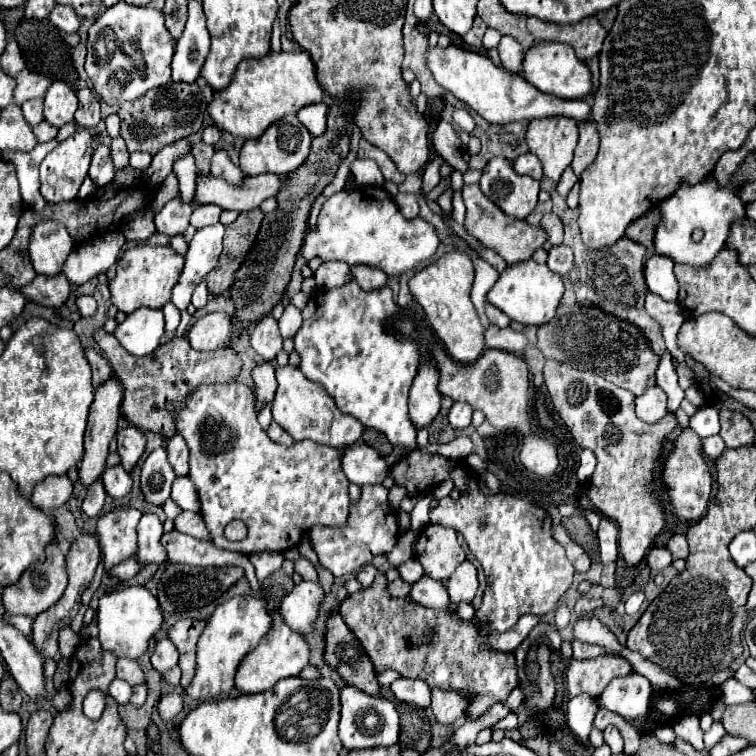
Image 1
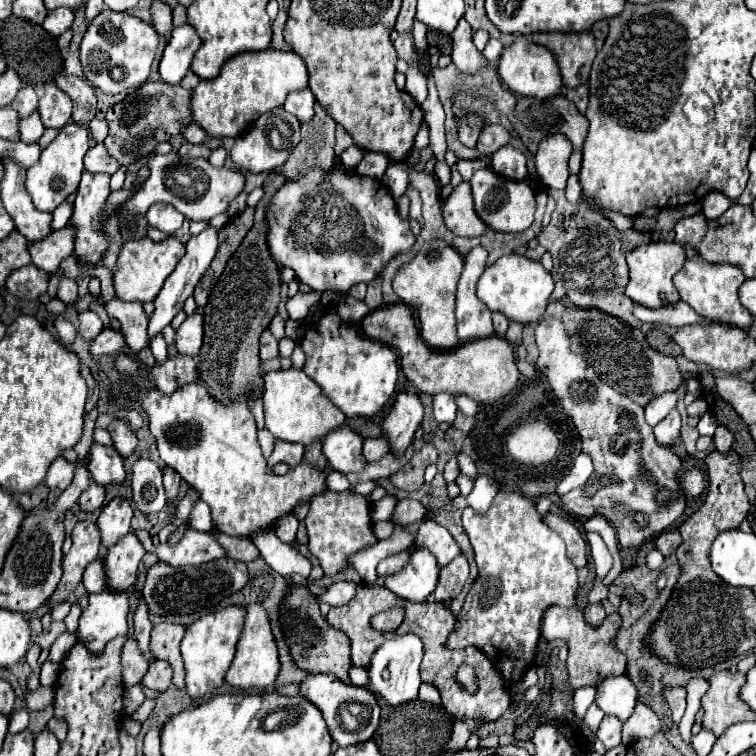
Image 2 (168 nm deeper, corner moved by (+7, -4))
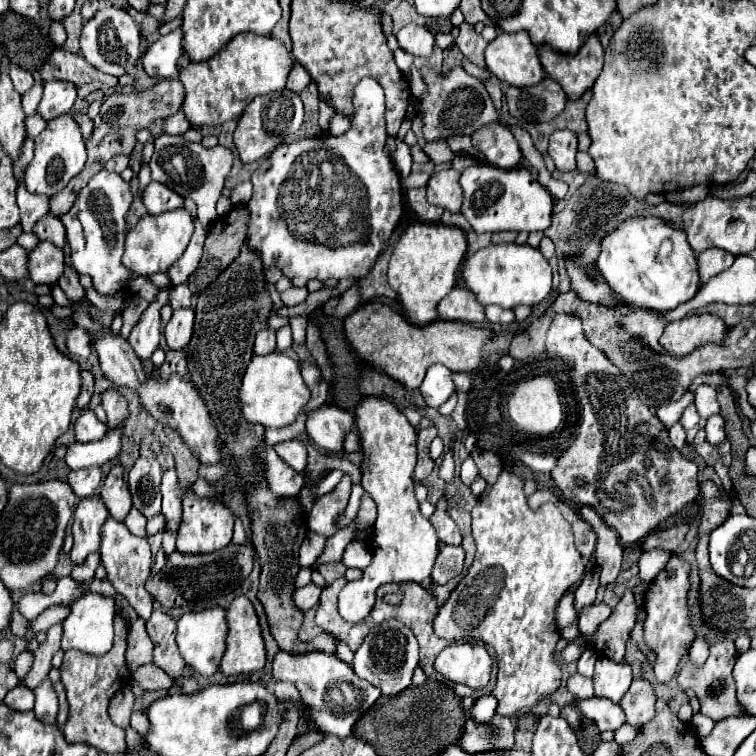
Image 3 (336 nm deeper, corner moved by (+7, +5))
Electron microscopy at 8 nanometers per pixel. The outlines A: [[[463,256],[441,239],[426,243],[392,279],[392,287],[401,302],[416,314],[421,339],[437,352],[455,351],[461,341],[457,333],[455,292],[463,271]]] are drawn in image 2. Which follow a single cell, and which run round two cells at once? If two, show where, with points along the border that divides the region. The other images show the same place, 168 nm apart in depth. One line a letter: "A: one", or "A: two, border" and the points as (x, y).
A: one

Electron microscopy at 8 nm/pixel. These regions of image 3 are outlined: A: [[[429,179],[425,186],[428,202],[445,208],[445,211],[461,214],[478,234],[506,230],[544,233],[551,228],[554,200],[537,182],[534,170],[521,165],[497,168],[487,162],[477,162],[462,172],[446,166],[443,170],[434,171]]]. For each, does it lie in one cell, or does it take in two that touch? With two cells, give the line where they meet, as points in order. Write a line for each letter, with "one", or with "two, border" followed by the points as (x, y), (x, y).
A: two, border (461, 172), (458, 178), (462, 192), (459, 212)

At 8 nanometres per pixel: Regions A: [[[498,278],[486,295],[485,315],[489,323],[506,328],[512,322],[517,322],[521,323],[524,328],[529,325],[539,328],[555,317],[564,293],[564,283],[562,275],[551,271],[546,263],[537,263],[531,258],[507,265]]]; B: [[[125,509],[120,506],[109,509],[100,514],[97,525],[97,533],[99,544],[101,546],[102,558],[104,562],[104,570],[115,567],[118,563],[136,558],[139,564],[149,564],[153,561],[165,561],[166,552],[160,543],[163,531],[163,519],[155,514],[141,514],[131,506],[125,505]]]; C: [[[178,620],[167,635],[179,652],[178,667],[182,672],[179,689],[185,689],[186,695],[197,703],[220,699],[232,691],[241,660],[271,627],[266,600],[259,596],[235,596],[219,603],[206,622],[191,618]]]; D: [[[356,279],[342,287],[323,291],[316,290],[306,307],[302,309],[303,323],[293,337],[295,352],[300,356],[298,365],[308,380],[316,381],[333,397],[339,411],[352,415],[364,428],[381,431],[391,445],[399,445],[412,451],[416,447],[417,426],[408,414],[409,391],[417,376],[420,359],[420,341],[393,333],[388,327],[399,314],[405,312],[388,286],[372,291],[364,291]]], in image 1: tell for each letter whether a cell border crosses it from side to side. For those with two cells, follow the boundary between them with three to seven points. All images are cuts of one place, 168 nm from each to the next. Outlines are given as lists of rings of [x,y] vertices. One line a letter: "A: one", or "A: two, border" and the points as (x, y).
A: two, border (487, 302), (502, 310), (512, 321)
B: two, border (142, 514), (137, 524), (135, 557)
C: two, border (206, 622), (196, 640), (194, 674), (188, 685), (184, 688)
D: one

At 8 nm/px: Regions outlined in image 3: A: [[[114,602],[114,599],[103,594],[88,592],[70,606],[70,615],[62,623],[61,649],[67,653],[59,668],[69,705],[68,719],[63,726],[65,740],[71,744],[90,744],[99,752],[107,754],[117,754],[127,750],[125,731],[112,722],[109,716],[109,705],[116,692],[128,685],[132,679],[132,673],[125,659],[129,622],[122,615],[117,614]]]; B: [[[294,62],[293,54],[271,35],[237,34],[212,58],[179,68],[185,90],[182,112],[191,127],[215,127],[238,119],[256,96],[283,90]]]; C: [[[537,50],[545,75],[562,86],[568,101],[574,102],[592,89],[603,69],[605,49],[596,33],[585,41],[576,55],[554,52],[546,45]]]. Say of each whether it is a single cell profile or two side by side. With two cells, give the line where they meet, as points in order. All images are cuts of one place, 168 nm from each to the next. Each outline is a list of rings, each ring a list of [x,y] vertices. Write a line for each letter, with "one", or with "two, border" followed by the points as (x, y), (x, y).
A: two, border (117, 614), (113, 621), (114, 634), (108, 651), (101, 655), (85, 651), (67, 652)
B: one
C: one

